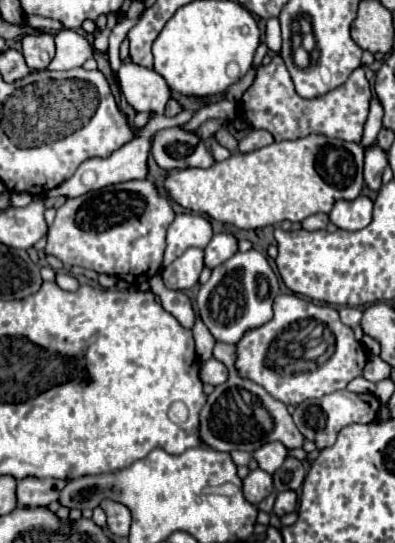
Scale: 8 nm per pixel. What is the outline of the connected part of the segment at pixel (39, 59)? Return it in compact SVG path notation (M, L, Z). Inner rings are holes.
M49 32L41 34L23 34L21 36L23 56L31 70L47 68L55 56L55 42Z

